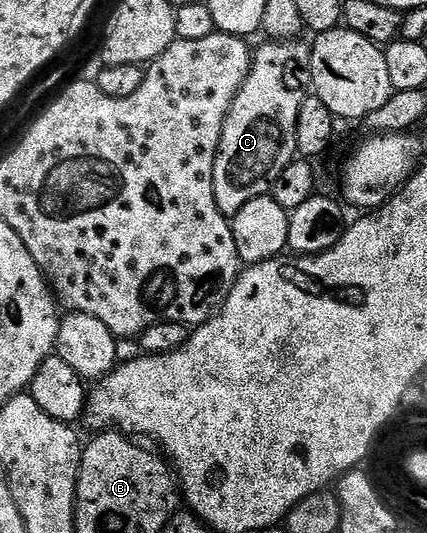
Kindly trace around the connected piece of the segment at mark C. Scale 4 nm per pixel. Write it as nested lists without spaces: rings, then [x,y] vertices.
[[[264,41],[259,48],[255,48],[252,57],[252,68],[246,77],[246,81],[242,85],[242,89],[234,97],[234,101],[228,110],[228,116],[224,122],[222,129],[222,137],[220,144],[216,150],[216,160],[214,161],[214,201],[218,201],[218,209],[224,215],[229,217],[238,213],[238,209],[242,209],[242,205],[246,205],[246,201],[254,201],[254,197],[262,197],[269,194],[272,190],[272,179],[278,173],[282,173],[282,169],[286,169],[286,165],[290,165],[293,159],[297,158],[296,149],[296,126],[298,125],[298,109],[302,109],[302,101],[308,98],[312,85],[312,70],[310,70],[310,57],[312,56],[311,46],[304,41]]]

